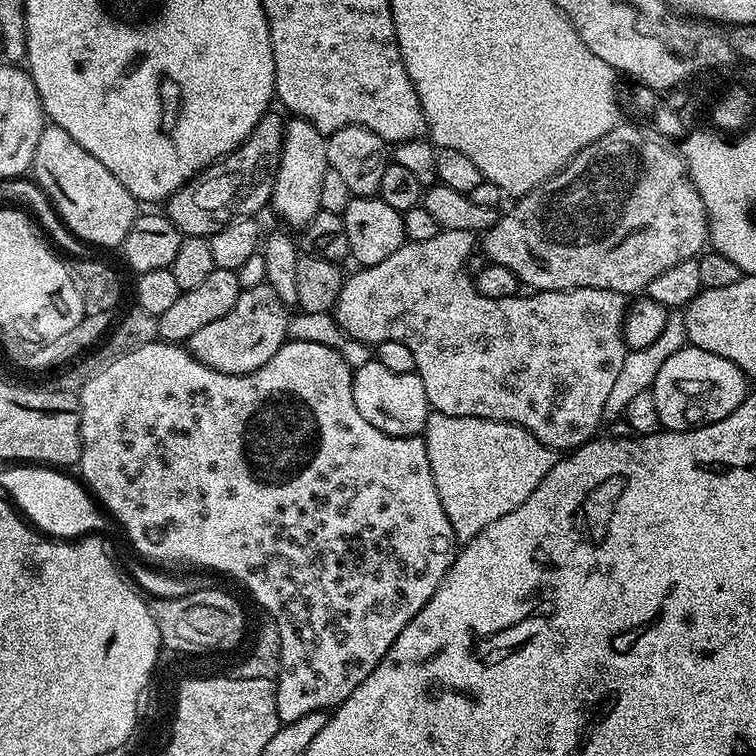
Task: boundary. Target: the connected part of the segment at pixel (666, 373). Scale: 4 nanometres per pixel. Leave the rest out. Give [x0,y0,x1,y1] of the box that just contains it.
[651,346,750,432]

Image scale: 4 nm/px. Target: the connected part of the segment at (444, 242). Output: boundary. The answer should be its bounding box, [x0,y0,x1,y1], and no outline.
[334,230,629,450]

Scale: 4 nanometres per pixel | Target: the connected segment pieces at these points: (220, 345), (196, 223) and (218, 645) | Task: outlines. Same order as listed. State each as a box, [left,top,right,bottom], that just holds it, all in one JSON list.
[[186,282,289,374],[166,111,285,238],[148,586,244,654]]

